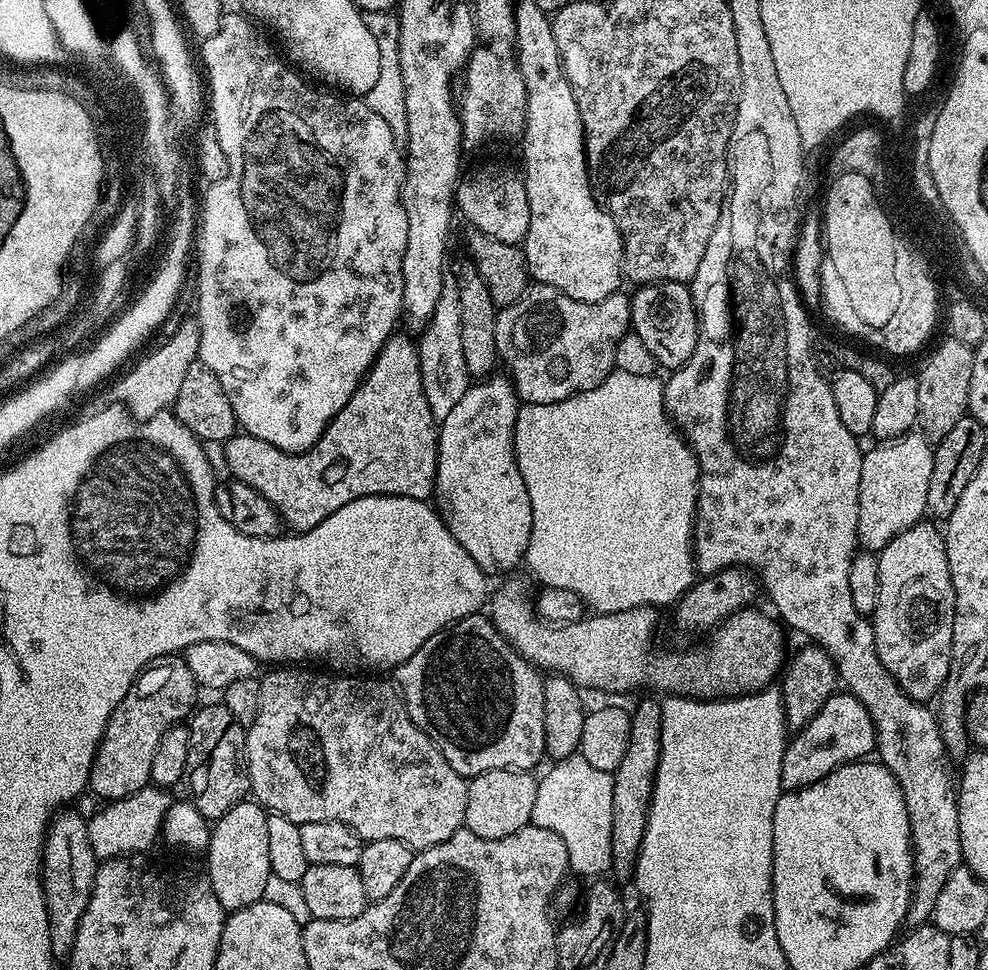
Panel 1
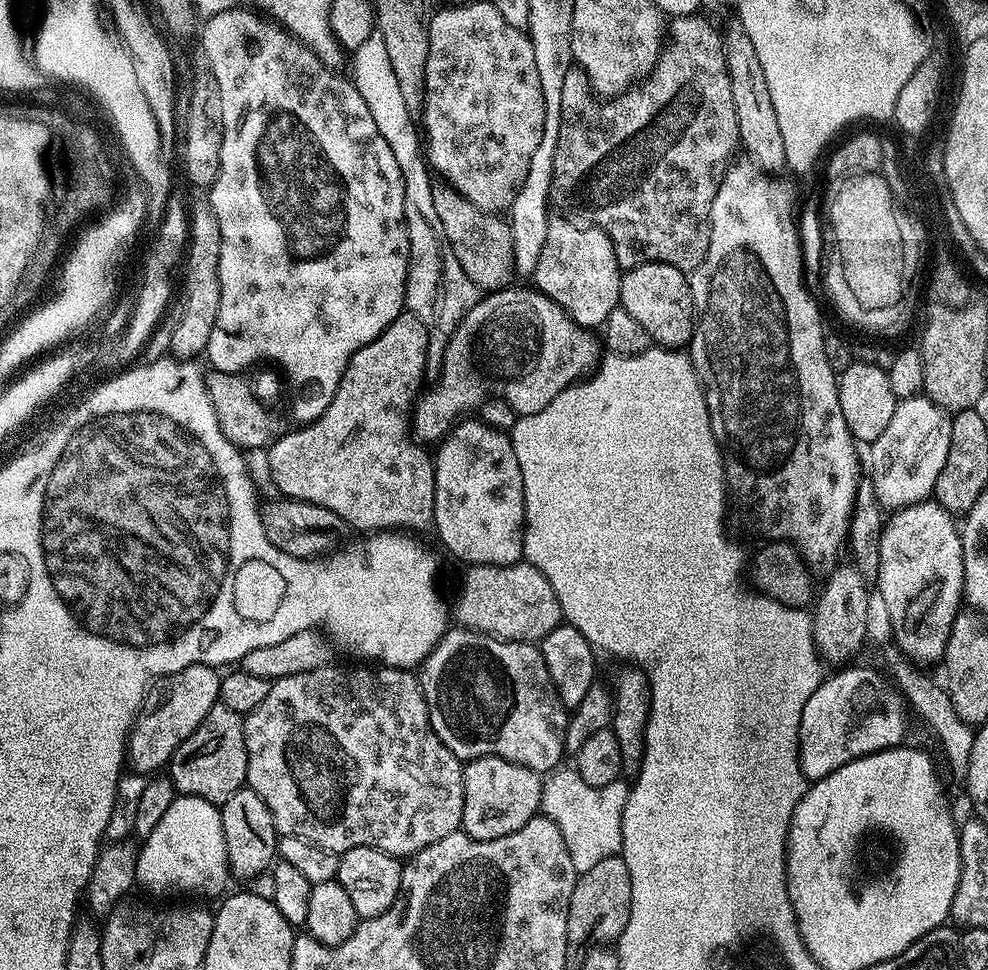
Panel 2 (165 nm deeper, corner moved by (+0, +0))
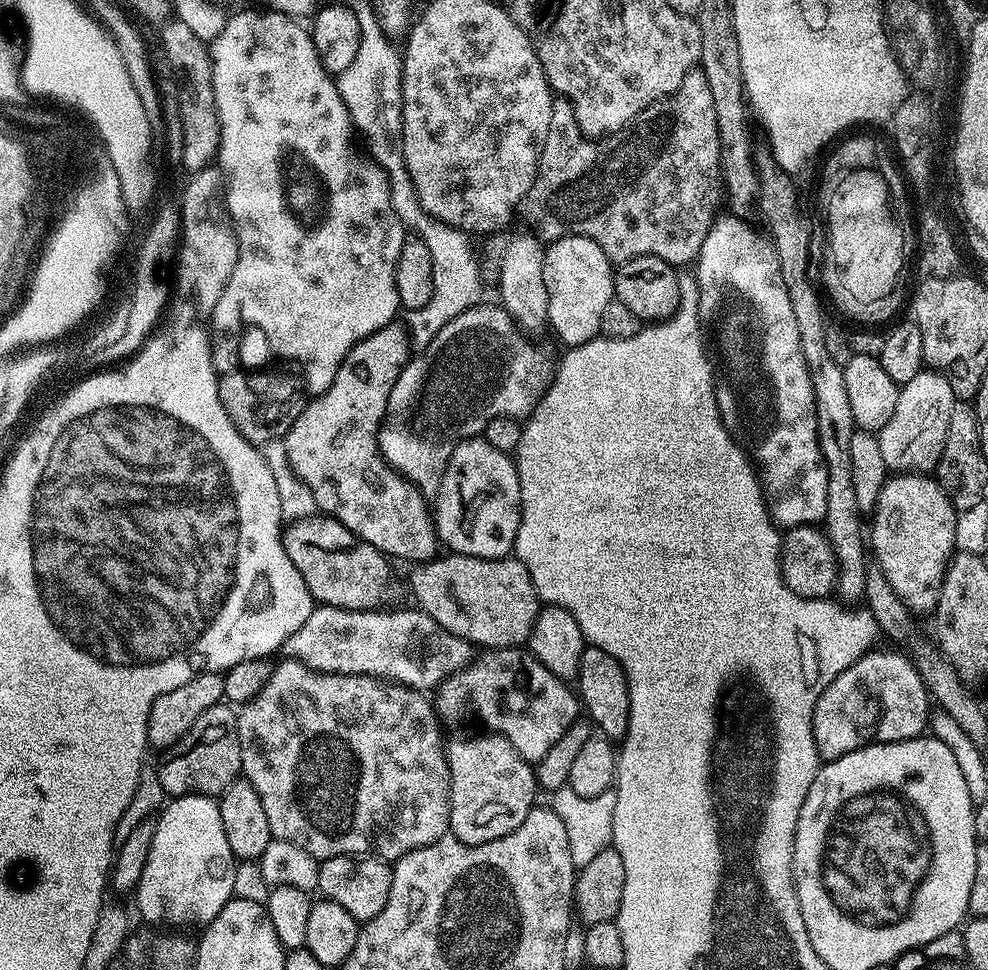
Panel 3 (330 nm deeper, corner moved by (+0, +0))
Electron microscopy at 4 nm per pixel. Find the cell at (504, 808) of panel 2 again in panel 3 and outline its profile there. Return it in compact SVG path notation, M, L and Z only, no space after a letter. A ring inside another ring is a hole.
M483 734L484 736L464 736L461 740L447 741L444 757L448 760L450 774L450 794L448 795L448 826L451 835L457 836L463 844L481 844L494 842L510 830L518 830L522 822L526 822L526 814L537 803L536 773L533 765L524 760L510 741L499 734Z

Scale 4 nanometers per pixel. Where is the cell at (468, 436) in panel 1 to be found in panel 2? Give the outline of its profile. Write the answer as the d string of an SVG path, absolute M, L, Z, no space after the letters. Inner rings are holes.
M464 418L459 421L445 435L444 439L439 441L437 452L434 452L434 467L436 469L436 501L434 502L434 529L440 535L442 543L448 547L448 552L452 556L457 556L460 560L465 560L465 565L474 564L493 564L501 568L507 564L521 563L524 555L524 487L522 486L522 470L518 470L518 454L514 454L512 437L507 431L492 428L479 418Z

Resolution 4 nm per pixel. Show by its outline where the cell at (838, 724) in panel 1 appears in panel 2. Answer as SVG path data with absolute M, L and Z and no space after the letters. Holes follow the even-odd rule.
M852 667L833 671L829 680L821 679L818 690L802 706L800 765L805 781L821 780L846 762L905 743L906 704L897 689L872 668Z

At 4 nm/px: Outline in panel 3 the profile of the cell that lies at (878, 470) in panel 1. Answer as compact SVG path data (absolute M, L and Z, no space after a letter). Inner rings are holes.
M921 370L910 382L902 385L898 394L898 406L894 406L894 418L886 422L879 432L882 458L889 470L900 474L932 474L942 458L942 446L946 446L946 429L950 427L950 410L956 405L956 395L944 373L935 370Z

